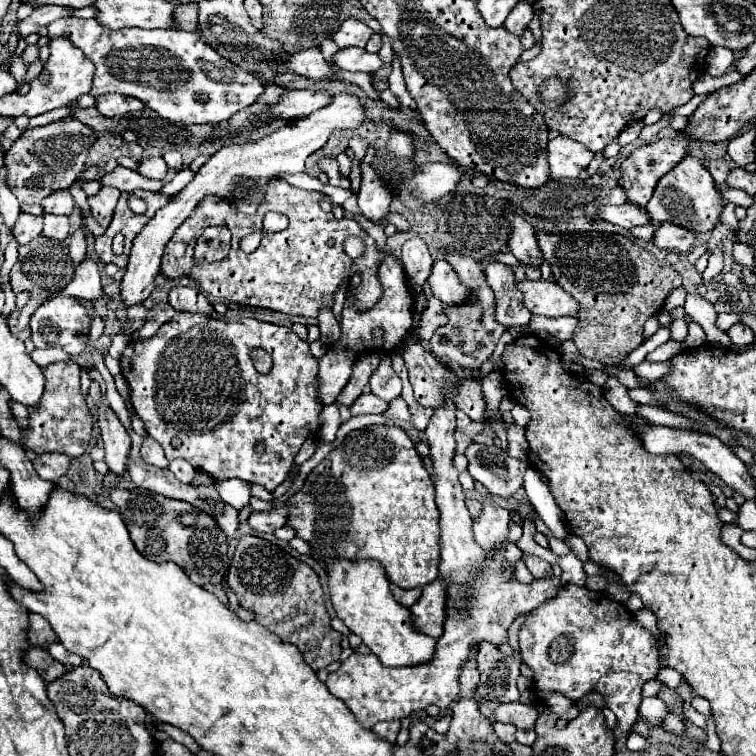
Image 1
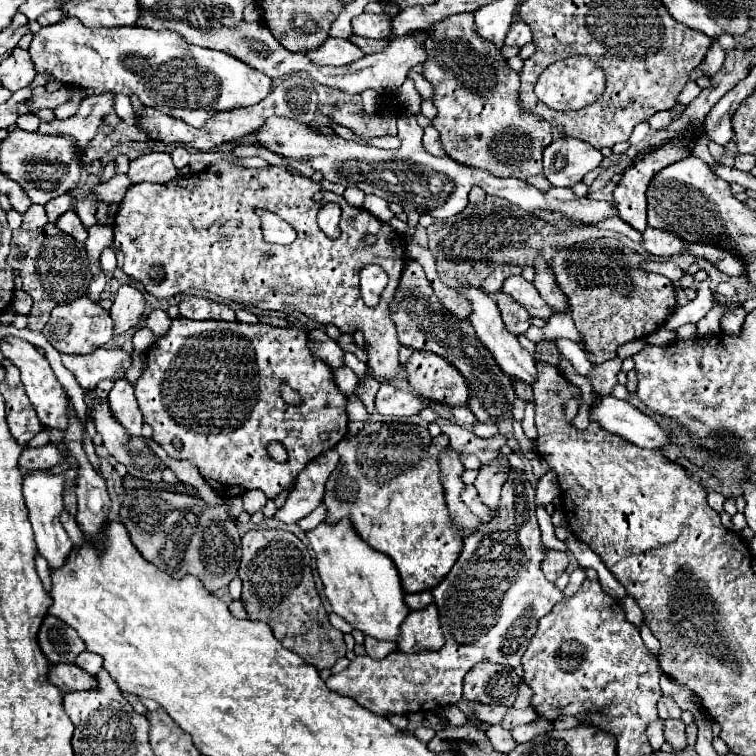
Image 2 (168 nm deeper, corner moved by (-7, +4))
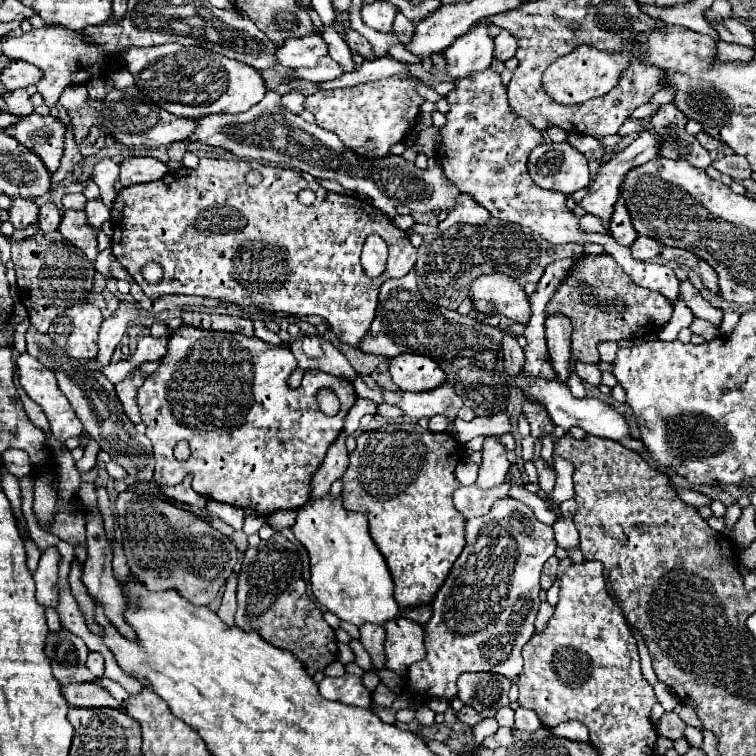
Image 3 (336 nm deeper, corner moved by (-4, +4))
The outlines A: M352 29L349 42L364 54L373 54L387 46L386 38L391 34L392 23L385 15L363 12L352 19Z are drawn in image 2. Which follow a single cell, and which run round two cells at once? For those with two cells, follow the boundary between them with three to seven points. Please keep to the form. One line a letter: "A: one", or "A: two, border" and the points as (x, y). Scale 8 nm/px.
A: two, border (353, 32), (363, 37), (382, 38), (385, 40)

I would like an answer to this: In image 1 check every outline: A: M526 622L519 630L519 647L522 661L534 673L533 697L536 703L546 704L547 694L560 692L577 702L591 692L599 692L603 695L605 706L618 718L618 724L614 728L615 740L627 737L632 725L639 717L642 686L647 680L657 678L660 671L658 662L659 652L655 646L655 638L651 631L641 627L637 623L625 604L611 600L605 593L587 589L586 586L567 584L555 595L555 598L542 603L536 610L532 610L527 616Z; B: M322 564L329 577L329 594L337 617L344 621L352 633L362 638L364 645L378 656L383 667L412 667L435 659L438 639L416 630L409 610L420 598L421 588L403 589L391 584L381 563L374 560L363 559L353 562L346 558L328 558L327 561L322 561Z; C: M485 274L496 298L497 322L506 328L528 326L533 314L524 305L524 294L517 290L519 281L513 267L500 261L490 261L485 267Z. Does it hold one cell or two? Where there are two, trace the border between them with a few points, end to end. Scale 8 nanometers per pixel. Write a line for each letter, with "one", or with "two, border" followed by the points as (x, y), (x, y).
A: one
B: two, border (391, 584), (389, 587), (391, 594), (408, 608)
C: one

